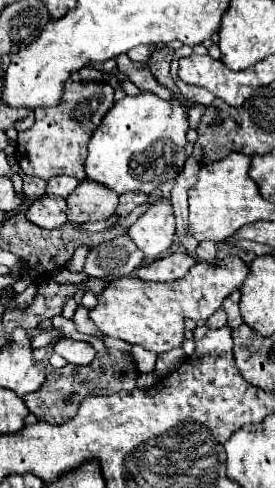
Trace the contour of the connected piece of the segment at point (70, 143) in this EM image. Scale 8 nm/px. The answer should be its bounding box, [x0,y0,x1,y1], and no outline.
[17,82,113,180]

